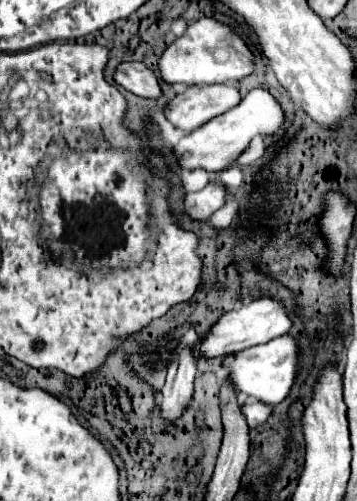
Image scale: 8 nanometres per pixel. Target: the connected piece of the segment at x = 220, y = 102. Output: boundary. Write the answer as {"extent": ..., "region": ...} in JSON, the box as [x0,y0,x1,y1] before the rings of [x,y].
{"extent":[166,85,242,131],"region":[[[192,85],[172,99],[166,107],[166,119],[178,129],[194,131],[240,101],[242,95],[232,85]]]}

